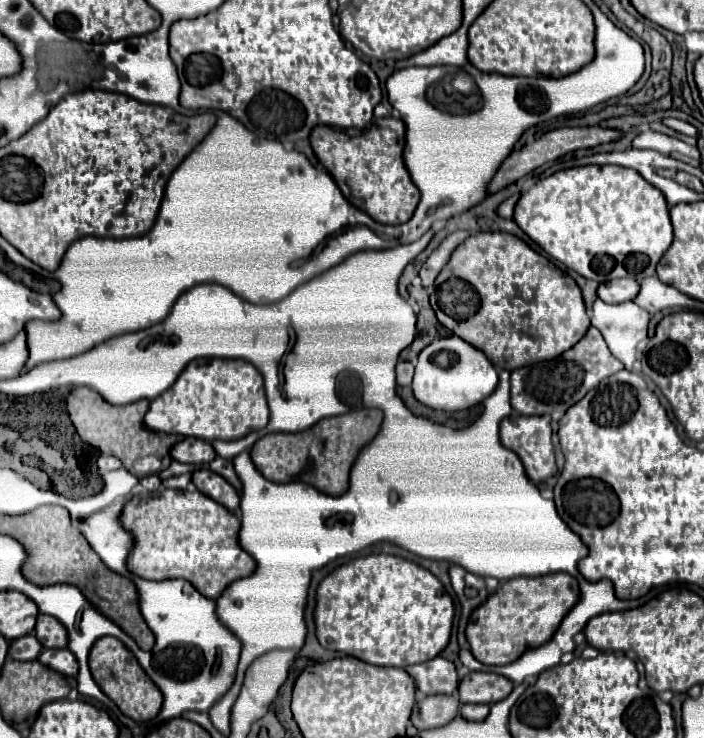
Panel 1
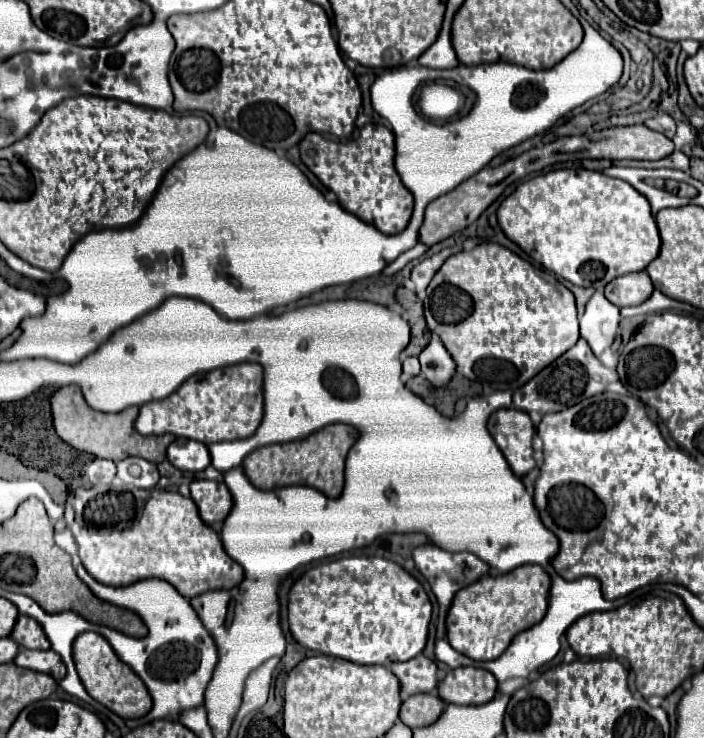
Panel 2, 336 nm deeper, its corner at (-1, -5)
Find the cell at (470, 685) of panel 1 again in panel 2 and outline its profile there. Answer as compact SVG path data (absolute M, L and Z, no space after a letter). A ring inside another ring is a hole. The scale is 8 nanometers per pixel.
M478 667L452 669L440 683L438 695L456 705L484 705L494 699L498 681L490 671Z

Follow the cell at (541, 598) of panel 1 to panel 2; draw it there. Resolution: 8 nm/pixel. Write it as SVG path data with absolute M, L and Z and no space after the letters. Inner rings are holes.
M520 565L508 573L482 575L458 591L446 615L448 643L474 661L498 659L510 641L524 629L542 621L548 609L550 577L538 565Z

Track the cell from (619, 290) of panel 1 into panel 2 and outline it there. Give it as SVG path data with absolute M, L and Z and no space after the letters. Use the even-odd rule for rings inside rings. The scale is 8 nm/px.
M640 271L640 273L622 275L614 281L610 281L604 289L604 295L614 305L628 307L628 305L644 303L652 291L654 291L654 285L652 285L650 277L644 271Z

